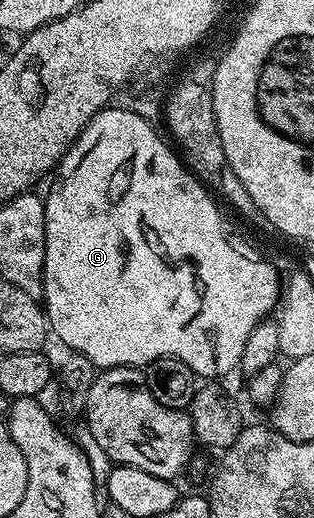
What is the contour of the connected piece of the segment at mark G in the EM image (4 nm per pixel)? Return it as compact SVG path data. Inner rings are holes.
M112 105L97 113L85 124L85 128L77 136L77 140L65 152L59 161L55 183L51 191L45 194L45 268L43 269L42 305L47 311L47 325L50 333L55 334L67 345L68 351L89 356L96 368L113 366L146 367L148 362L158 358L176 358L181 360L203 380L211 380L215 373L227 374L238 367L245 340L249 340L249 332L258 322L264 321L271 309L274 311L281 302L281 274L271 274L271 270L259 266L251 266L251 262L243 262L239 254L231 251L228 242L219 238L219 215L211 210L217 202L207 195L208 187L204 185L187 168L178 153L175 154L163 143L156 127L146 122L131 108L122 110ZM199 226L203 226L203 250L199 250ZM199 270L203 270L203 286L199 286Z

